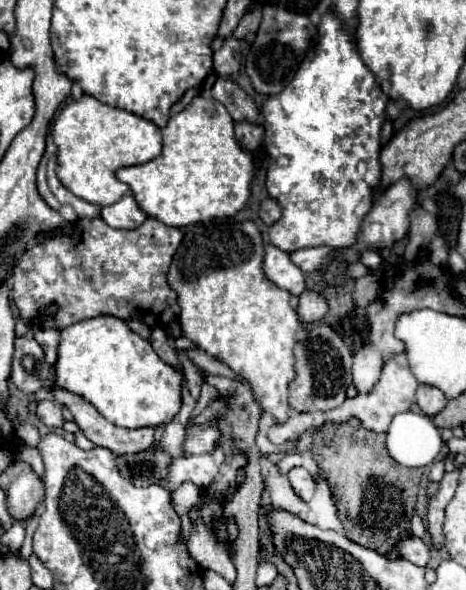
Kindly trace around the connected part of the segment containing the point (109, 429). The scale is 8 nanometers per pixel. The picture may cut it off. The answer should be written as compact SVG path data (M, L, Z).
M52 388L54 392L54 400L60 404L60 406L66 406L72 416L74 416L74 422L80 426L80 430L84 432L84 436L88 440L92 440L96 446L102 446L102 448L108 448L116 454L134 454L134 452L142 452L142 450L148 450L154 442L156 442L156 432L158 428L138 428L138 430L128 430L128 428L118 428L114 426L112 422L108 422L90 402L86 402L82 396L78 394L72 394L68 390L62 390L62 388Z

